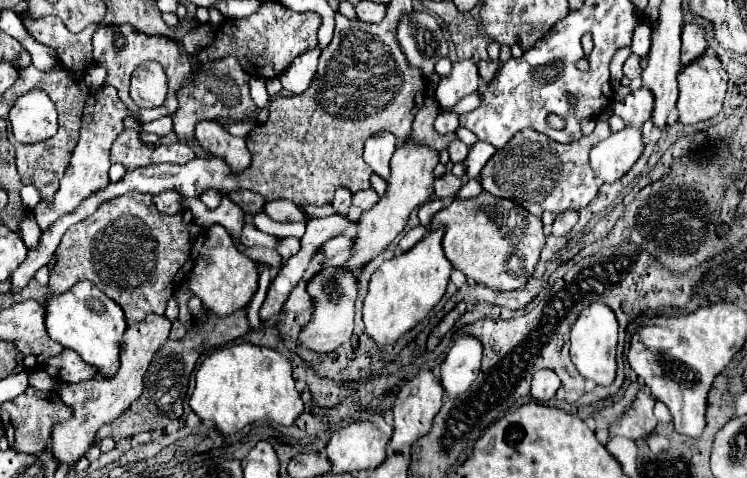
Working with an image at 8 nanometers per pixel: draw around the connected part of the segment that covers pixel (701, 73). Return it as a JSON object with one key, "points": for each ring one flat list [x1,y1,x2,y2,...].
{"points":[[706,50,700,60,694,60,692,64,684,66,678,72,678,86,680,86,680,96,678,96,678,120,682,124,698,124,702,120,710,120,720,114,722,110,722,100,726,96,726,84,728,84,728,74,722,68,718,56,712,50]]}

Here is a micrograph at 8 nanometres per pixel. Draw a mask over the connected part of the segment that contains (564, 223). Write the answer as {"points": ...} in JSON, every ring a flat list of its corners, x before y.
{"points":[[564,212,560,216,556,216,554,226,552,226,552,234,554,236,566,236,578,222,578,212]]}

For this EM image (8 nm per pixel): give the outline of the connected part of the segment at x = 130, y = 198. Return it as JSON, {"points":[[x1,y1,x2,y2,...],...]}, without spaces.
{"points":[[136,192,122,194,118,198,100,204,94,214,70,226,54,252,54,264,48,262,50,268,48,286,52,294,60,296,78,282,90,280,96,288,100,288,106,296,110,296,120,304,120,308,128,316,128,324,136,324,138,320,144,320,144,316,152,312,164,314,166,302,180,288,182,280,190,274,192,266,195,265,206,235,202,228,184,228,181,214,164,216,156,212,156,208,152,208,150,198,152,198,150,194,136,194]]}

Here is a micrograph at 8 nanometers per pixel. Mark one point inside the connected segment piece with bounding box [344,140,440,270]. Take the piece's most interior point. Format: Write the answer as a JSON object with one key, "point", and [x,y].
{"point":[412,182]}

